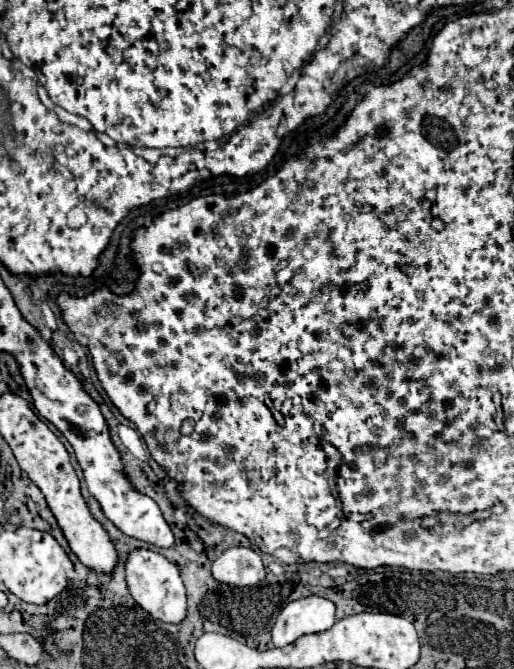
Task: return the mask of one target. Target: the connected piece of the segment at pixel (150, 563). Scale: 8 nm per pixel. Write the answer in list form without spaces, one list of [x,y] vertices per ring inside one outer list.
[[[138,548],[132,550],[126,558],[124,564],[124,572],[126,572],[126,584],[128,590],[134,598],[134,602],[144,608],[152,618],[166,622],[166,624],[178,624],[184,620],[186,616],[186,598],[184,598],[184,582],[180,578],[178,568],[168,562],[162,554],[154,552],[154,550],[146,550],[146,548]]]

